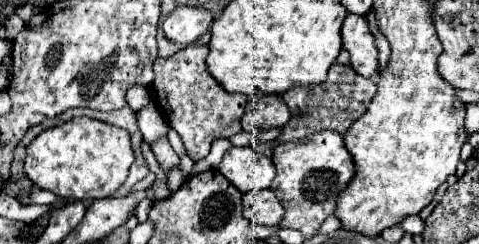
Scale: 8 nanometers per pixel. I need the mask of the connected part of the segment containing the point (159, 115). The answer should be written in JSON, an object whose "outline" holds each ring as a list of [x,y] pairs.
{"outline":[[[154,104],[136,112],[136,124],[142,130],[142,136],[148,144],[152,144],[160,136],[166,136],[166,130],[168,130],[166,114]]]}

